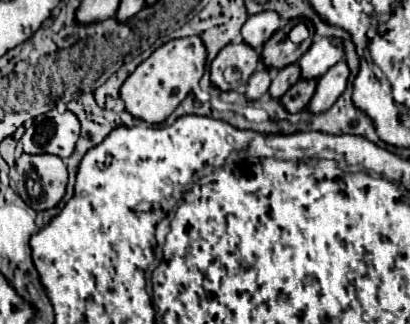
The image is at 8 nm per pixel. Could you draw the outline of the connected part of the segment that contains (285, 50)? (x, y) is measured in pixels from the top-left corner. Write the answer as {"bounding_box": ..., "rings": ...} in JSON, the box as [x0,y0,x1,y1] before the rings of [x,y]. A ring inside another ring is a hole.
{"bounding_box":[261,29,309,69],"rings":[[[279,29],[261,49],[261,63],[267,69],[283,69],[285,65],[293,65],[299,57],[309,49],[309,43],[295,45],[289,37],[283,37],[283,29]]]}

